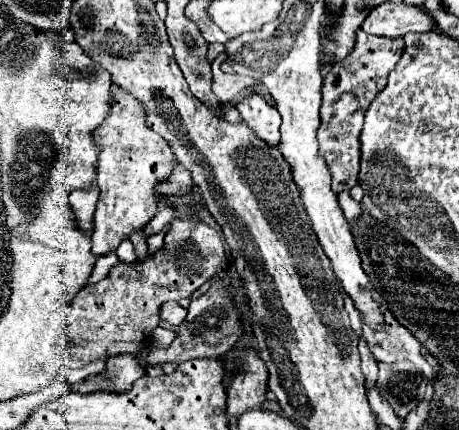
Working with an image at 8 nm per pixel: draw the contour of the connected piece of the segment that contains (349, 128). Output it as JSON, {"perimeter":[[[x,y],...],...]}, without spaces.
{"perimeter":[[[356,32],[354,50],[330,72],[324,76],[324,100],[320,108],[322,124],[318,128],[318,152],[326,160],[326,166],[332,174],[332,190],[338,194],[342,190],[350,190],[358,184],[360,172],[360,128],[364,124],[364,112],[368,104],[376,98],[386,86],[386,78],[390,70],[398,64],[404,52],[402,38],[384,38],[372,36],[366,32]]]}

